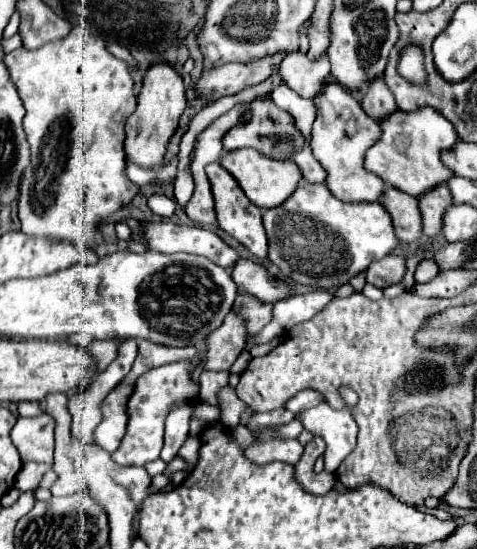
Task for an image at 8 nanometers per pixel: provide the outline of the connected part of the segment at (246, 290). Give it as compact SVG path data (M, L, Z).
M239 258L233 268L231 276L239 288L239 294L253 294L263 302L281 302L293 296L293 288L287 280L269 274L269 270L249 258Z

